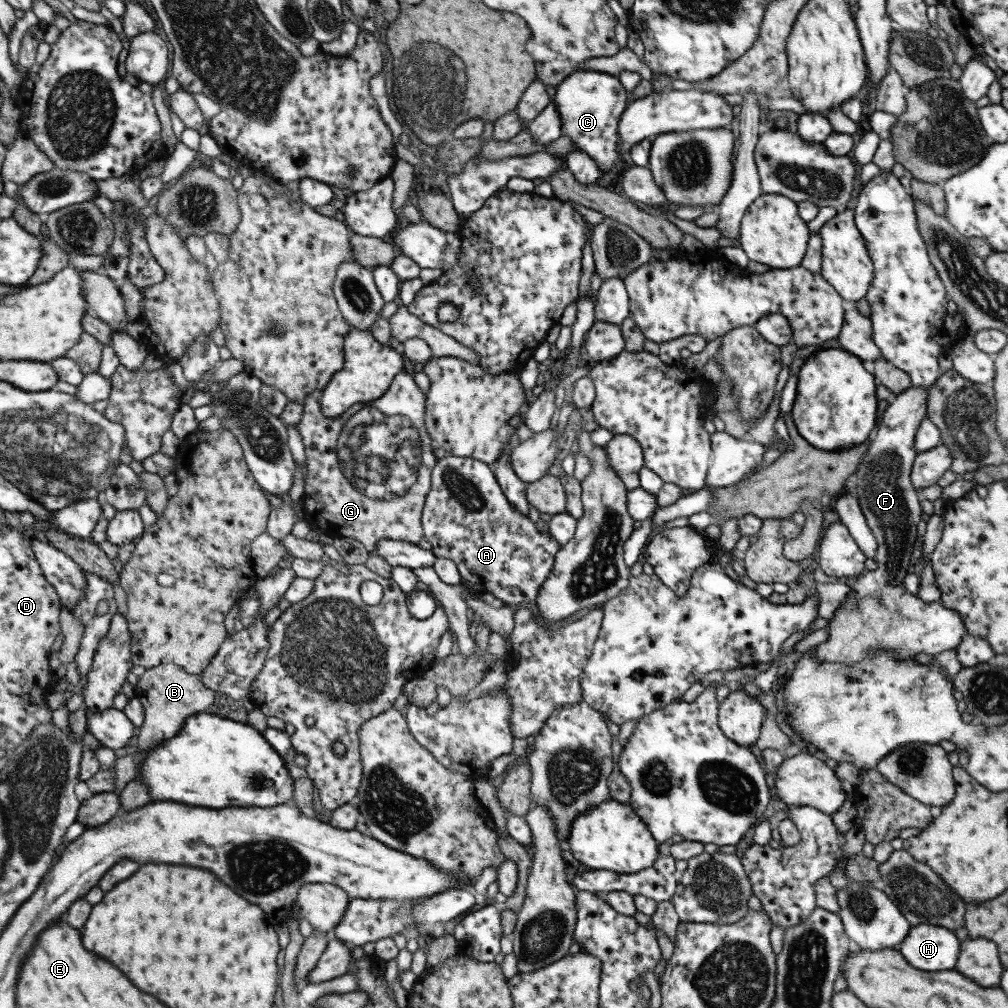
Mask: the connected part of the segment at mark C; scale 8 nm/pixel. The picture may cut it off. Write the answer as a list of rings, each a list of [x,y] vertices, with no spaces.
[[[583,69],[568,74],[559,82],[553,98],[550,99],[561,118],[562,134],[567,135],[573,147],[587,153],[597,168],[602,169],[600,173],[608,175],[613,174],[613,169],[618,166],[617,121],[627,101],[629,99],[626,90],[617,77],[605,72]]]

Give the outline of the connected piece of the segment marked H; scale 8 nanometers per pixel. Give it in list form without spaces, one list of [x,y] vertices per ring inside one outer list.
[[[917,924],[895,948],[917,970],[939,972],[954,970],[960,940],[941,926]]]

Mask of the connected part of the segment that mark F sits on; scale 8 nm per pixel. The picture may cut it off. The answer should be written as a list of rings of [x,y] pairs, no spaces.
[[[910,386],[894,395],[881,416],[879,426],[875,426],[875,437],[871,438],[867,445],[867,452],[863,454],[857,470],[853,472],[856,486],[853,490],[857,494],[855,499],[859,502],[867,526],[875,537],[876,551],[872,556],[875,560],[875,569],[865,570],[857,576],[853,586],[847,586],[849,588],[846,593],[847,597],[841,601],[833,618],[828,620],[829,623],[824,628],[827,640],[814,647],[813,657],[819,662],[839,662],[847,668],[861,660],[871,659],[878,653],[890,653],[901,662],[913,660],[917,654],[925,654],[928,658],[935,657],[945,650],[954,650],[964,633],[964,627],[957,614],[941,606],[940,599],[925,603],[903,587],[903,578],[909,566],[909,556],[917,536],[917,524],[923,514],[915,495],[916,489],[913,488],[909,475],[916,455],[913,438],[919,428],[919,422],[927,417],[925,402],[927,402],[927,387]]]

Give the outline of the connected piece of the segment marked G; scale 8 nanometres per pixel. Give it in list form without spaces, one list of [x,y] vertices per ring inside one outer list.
[[[407,368],[405,371],[397,373],[387,387],[387,390],[379,398],[376,398],[371,402],[353,404],[338,418],[324,418],[318,408],[318,402],[312,397],[311,392],[305,394],[305,396],[306,402],[302,402],[303,413],[300,422],[297,422],[297,425],[295,425],[298,433],[301,435],[305,455],[305,478],[303,493],[299,502],[301,505],[302,520],[304,520],[309,526],[314,526],[320,532],[323,532],[327,537],[353,538],[360,544],[363,544],[363,547],[370,554],[375,551],[375,544],[377,544],[379,540],[405,541],[417,545],[417,542],[422,539],[420,521],[421,510],[423,508],[425,497],[430,489],[430,472],[436,459],[435,456],[433,456],[433,450],[431,450],[431,438],[429,438],[429,434],[425,432],[425,426],[423,426],[425,395],[423,395],[421,390],[415,385],[412,373],[409,369]]]

